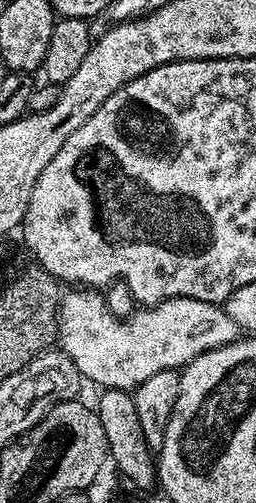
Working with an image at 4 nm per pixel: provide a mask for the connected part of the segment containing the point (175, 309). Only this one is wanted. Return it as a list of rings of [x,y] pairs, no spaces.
[[[82,287],[79,293],[70,293],[61,298],[58,307],[58,336],[62,352],[76,363],[87,382],[95,381],[102,389],[124,389],[133,391],[144,379],[152,379],[156,371],[181,370],[192,359],[212,351],[221,345],[239,340],[240,331],[232,319],[228,319],[225,308],[213,301],[201,301],[191,297],[170,297],[157,302],[156,307],[142,307],[125,320],[110,314],[103,294]]]

